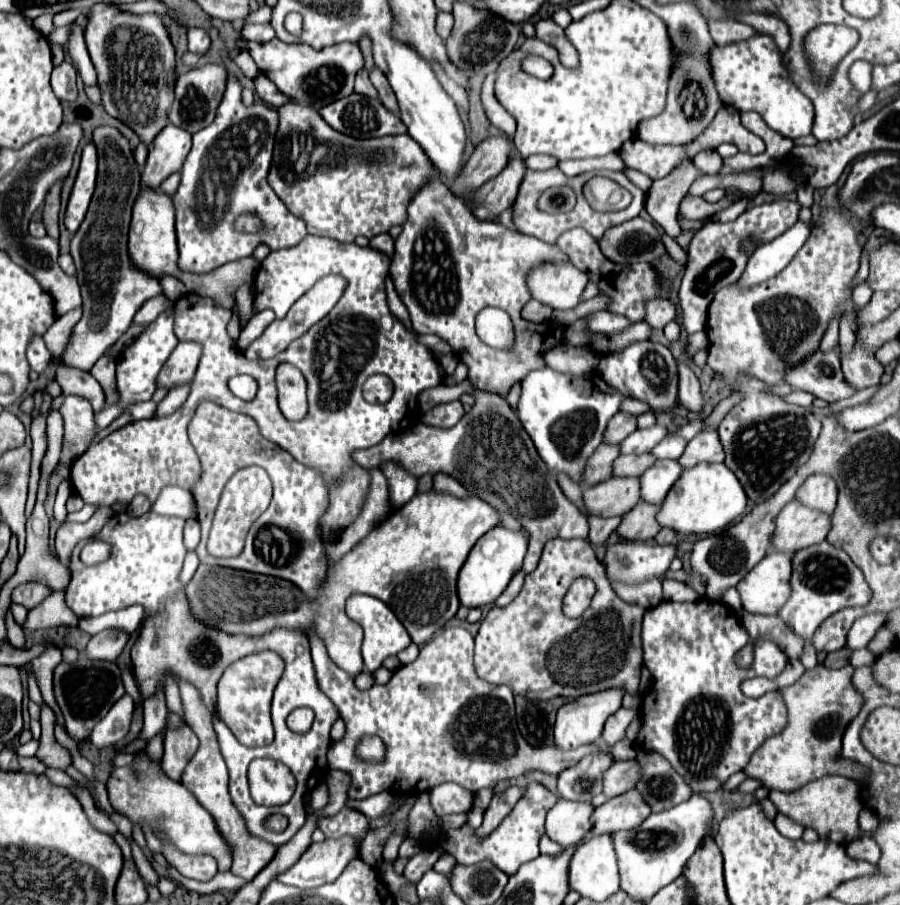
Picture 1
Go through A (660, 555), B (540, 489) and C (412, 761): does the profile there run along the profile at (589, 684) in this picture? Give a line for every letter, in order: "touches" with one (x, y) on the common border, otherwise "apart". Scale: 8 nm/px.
A: touches (606, 571)
B: touches (550, 540)
C: touches (484, 678)

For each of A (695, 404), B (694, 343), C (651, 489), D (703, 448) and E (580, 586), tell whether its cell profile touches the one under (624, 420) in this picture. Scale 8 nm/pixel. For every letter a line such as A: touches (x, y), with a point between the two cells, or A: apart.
A: apart
B: apart
C: apart
D: apart
E: apart

